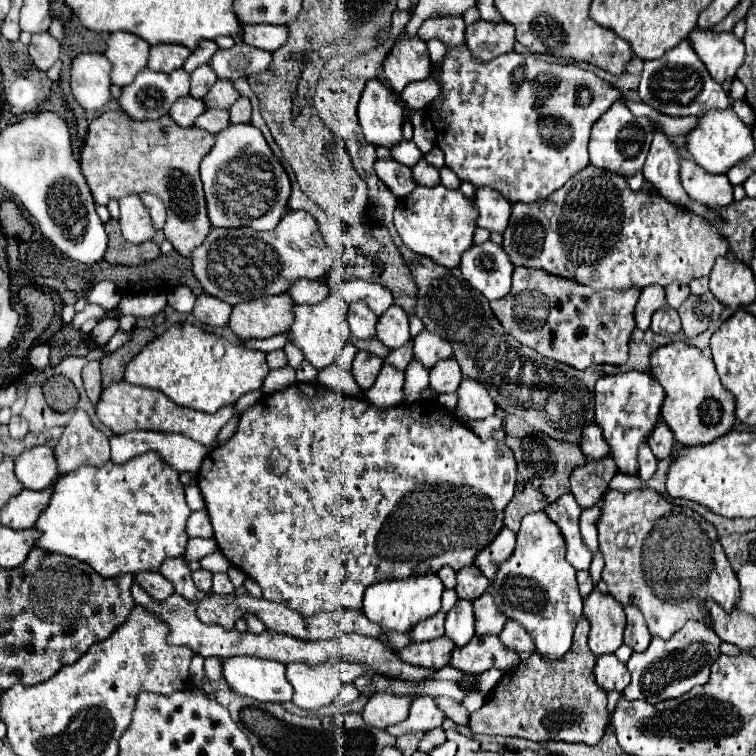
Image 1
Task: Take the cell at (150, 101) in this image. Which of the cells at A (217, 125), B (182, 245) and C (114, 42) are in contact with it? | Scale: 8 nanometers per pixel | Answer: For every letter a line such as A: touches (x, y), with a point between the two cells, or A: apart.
A: apart
B: touches (142, 120)
C: touches (135, 76)

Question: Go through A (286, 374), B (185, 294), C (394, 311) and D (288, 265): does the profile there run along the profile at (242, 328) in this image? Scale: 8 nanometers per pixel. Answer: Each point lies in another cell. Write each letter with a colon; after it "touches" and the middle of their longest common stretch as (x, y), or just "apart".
A: apart
B: apart
C: apart
D: touches (258, 298)

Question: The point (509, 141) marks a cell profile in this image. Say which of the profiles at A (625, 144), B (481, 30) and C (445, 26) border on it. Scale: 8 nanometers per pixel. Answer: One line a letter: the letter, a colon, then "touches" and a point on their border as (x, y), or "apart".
A: touches (592, 125)
B: touches (484, 62)
C: touches (455, 47)

